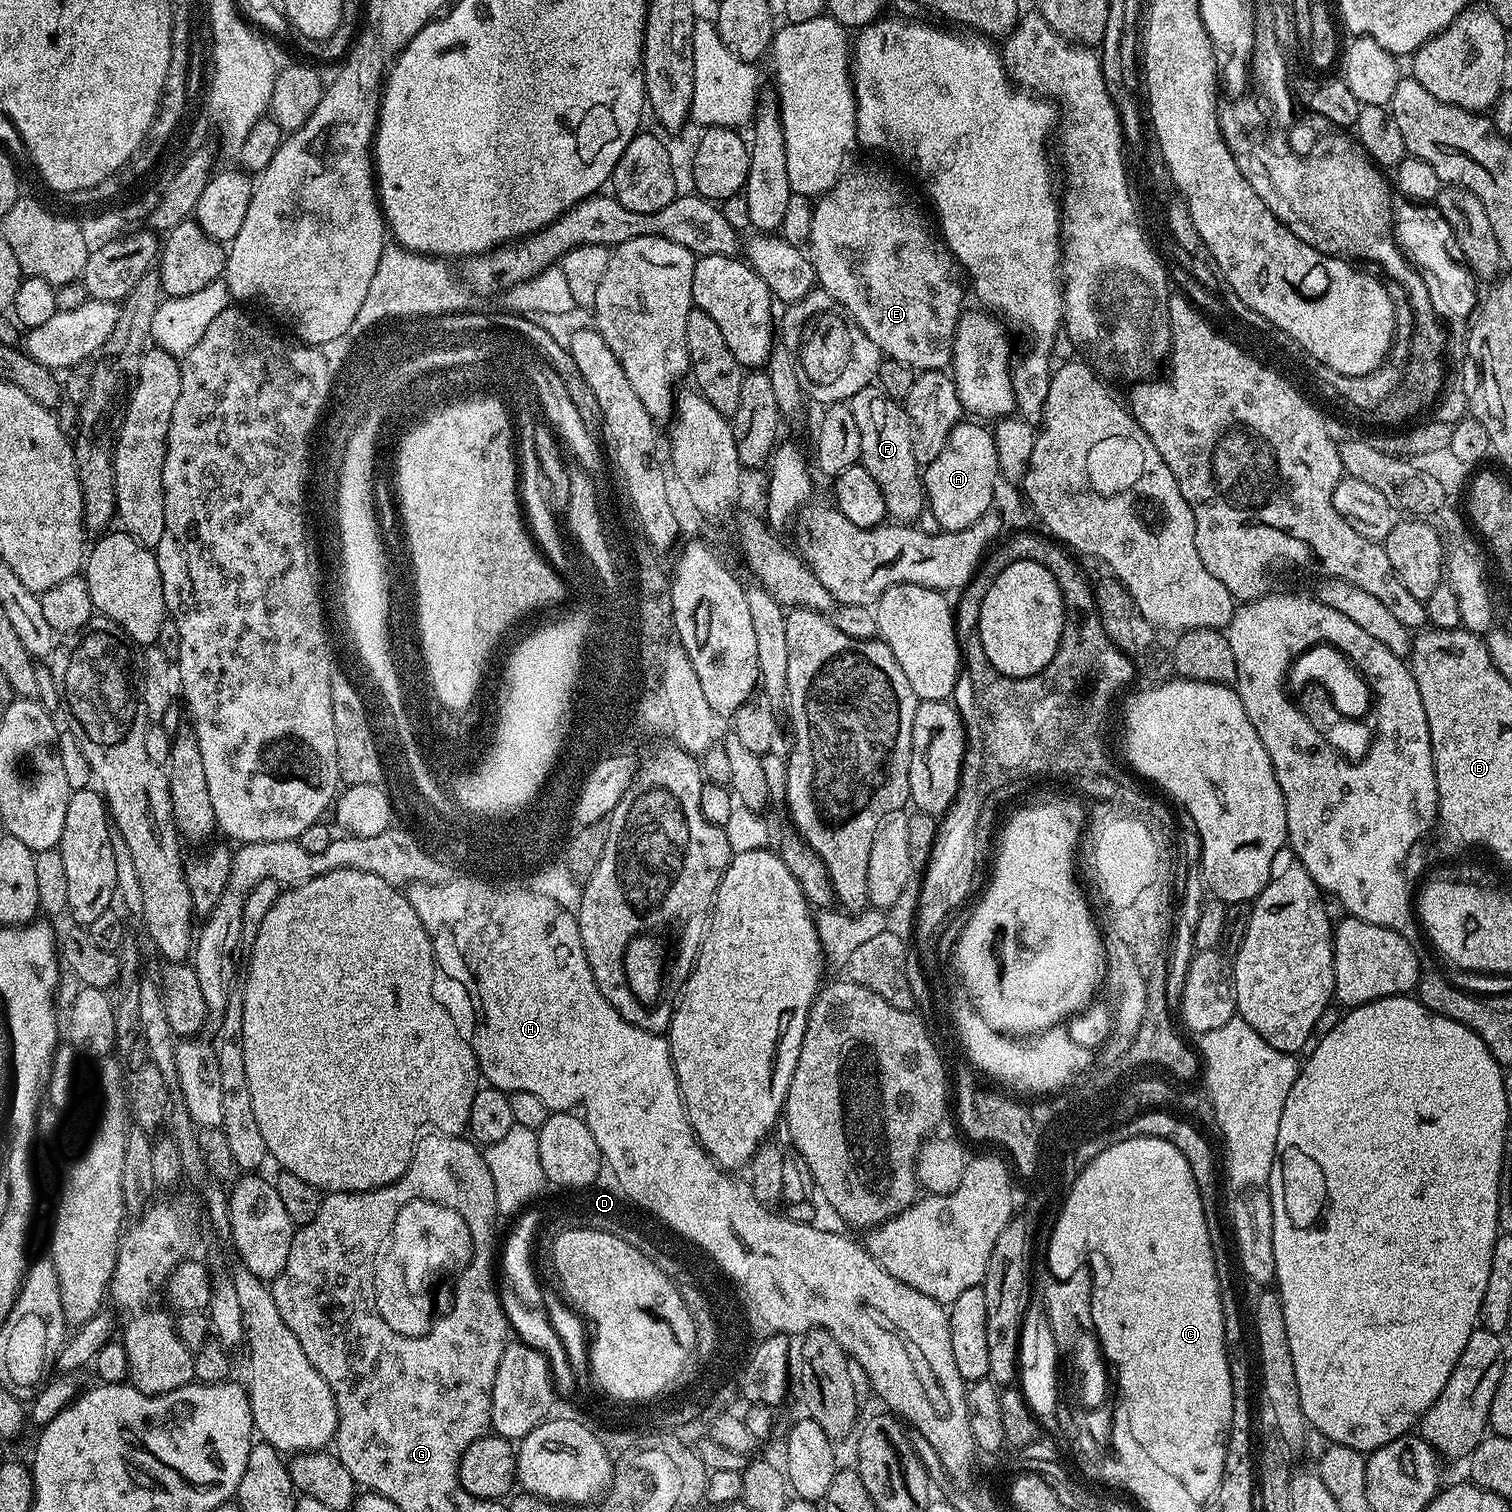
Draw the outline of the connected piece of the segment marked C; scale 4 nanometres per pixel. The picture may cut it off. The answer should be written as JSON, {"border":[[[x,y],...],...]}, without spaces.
{"border":[[[1140,1136],[1102,1150],[1102,1154],[1086,1165],[1074,1182],[1055,1226],[1057,1233],[1072,1232],[1070,1242],[1086,1250],[1088,1268],[1092,1274],[1091,1327],[1100,1341],[1105,1361],[1113,1373],[1116,1371],[1114,1384],[1124,1384],[1128,1412],[1132,1412],[1132,1429],[1136,1431],[1140,1444],[1152,1452],[1153,1458],[1160,1460],[1168,1472],[1176,1472],[1176,1476],[1188,1484],[1188,1492],[1192,1492],[1192,1496],[1208,1496],[1208,1492],[1216,1488],[1216,1480],[1220,1480],[1220,1456],[1224,1456],[1224,1444],[1228,1443],[1228,1431],[1232,1429],[1232,1379],[1228,1369],[1228,1350],[1224,1347],[1224,1311],[1220,1301],[1222,1280],[1216,1274],[1217,1253],[1212,1252],[1214,1242],[1208,1233],[1208,1221],[1204,1217],[1204,1203],[1194,1182],[1190,1162],[1186,1162],[1186,1158],[1182,1158],[1179,1150],[1168,1140],[1157,1136]]]}

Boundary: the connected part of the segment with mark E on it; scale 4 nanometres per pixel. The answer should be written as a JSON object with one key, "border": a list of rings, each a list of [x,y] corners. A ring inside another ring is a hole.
{"border":[[[852,167],[845,171],[844,175],[840,177],[840,181],[830,191],[819,198],[822,199],[824,204],[819,202],[818,199],[815,201],[812,210],[810,236],[806,245],[807,251],[810,253],[813,270],[816,271],[819,287],[823,288],[825,292],[829,292],[856,319],[858,326],[862,326],[862,330],[870,338],[870,342],[874,342],[874,346],[878,346],[887,359],[908,364],[913,370],[947,369],[952,363],[952,340],[956,337],[956,324],[960,321],[962,315],[960,288],[956,285],[955,278],[951,276],[952,268],[954,269],[953,261],[950,259],[945,245],[938,239],[933,225],[932,228],[928,225],[928,220],[924,217],[923,210],[916,205],[915,198],[904,189],[902,181],[895,180],[890,173],[883,172],[880,168]]]}

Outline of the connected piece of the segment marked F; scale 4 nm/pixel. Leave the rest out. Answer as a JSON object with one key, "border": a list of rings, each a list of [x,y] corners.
{"border":[[[870,383],[850,401],[858,434],[862,434],[860,463],[878,482],[882,498],[886,498],[888,516],[896,522],[915,522],[926,511],[922,465],[914,458],[912,437],[914,429],[908,409],[901,401],[890,398],[884,389]]]}

